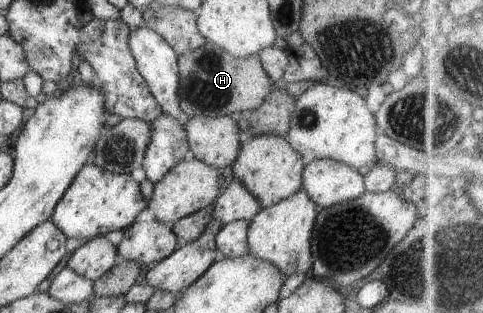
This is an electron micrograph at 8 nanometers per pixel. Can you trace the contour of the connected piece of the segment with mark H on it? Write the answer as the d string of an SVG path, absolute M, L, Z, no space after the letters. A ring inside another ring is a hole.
M206 41L188 54L177 55L177 64L180 108L190 117L202 115L216 118L254 110L264 104L264 99L274 88L274 82L262 66L258 53L246 58L234 58L214 42Z

